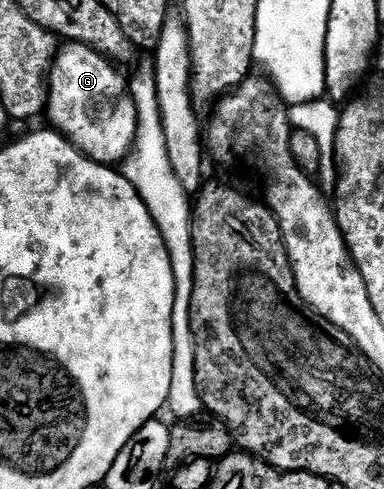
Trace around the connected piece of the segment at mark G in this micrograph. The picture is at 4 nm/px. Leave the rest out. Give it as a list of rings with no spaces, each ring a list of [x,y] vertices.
[[[76,43],[64,44],[49,70],[49,92],[45,117],[58,132],[62,133],[75,148],[102,165],[118,166],[130,153],[135,144],[133,127],[111,127],[113,133],[101,123],[105,117],[95,109],[95,105],[105,95],[124,93],[125,81],[115,74],[116,66],[102,53],[91,49],[89,45]]]

